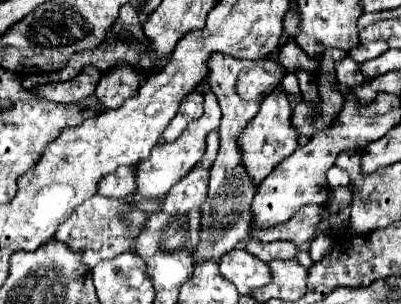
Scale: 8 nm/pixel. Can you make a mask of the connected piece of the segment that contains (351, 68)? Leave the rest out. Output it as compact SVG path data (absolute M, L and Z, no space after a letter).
M349 55L343 61L335 63L335 71L339 75L339 85L343 89L359 87L359 85L363 85L363 83L367 83L371 79L371 77L363 77L363 73L359 69L359 63L357 61L351 61Z

